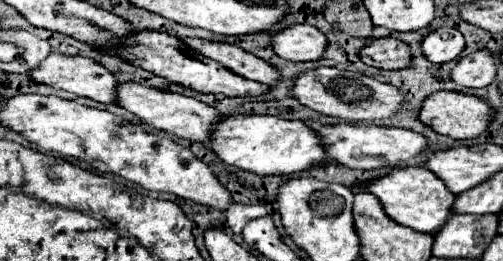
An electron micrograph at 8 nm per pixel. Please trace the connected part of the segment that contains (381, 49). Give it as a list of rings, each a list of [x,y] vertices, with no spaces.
[[[396,38],[374,40],[366,48],[362,48],[360,56],[362,56],[362,62],[366,62],[368,66],[376,66],[384,70],[400,70],[412,64],[410,46]]]

